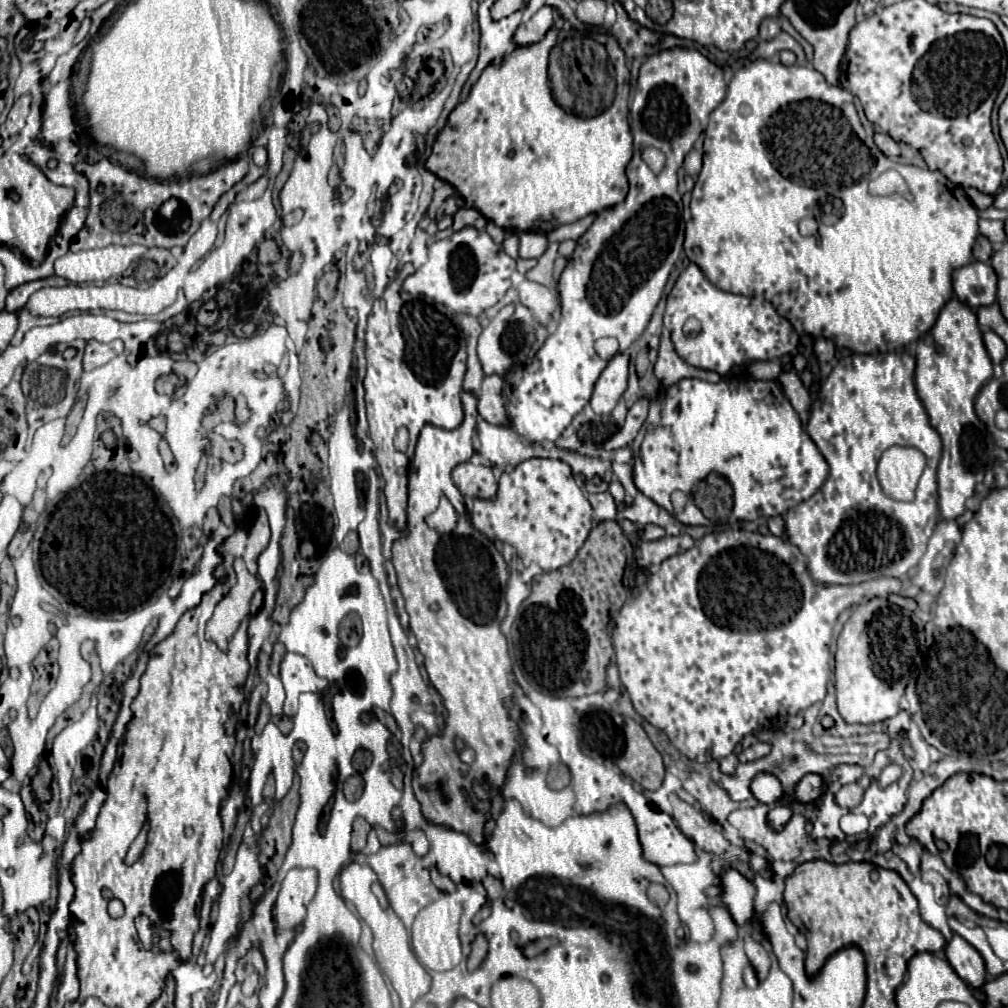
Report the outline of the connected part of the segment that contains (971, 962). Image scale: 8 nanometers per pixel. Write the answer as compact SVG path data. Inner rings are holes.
M953 935L953 939L945 947L945 955L949 965L955 969L955 973L973 989L979 989L987 981L985 973L985 961L981 961L981 955L959 935Z

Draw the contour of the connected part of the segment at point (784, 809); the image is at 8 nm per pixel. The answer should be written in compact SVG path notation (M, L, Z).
M779 803L778 805L781 806L776 806L769 811L767 819L774 830L781 831L786 822L791 818L793 811L787 803Z

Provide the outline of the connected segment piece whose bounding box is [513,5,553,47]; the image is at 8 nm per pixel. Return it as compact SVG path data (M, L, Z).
M545 5L527 23L519 25L513 37L515 47L529 47L533 43L539 43L551 27L553 27L553 9Z

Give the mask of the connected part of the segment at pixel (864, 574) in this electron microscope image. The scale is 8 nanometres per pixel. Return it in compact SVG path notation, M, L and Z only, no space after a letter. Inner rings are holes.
M903 353L903 355L889 355L887 359L883 361L877 361L873 355L849 355L849 357L843 357L839 359L839 363L833 367L827 383L823 385L823 389L819 391L819 397L817 401L813 403L813 409L811 409L811 417L807 421L807 433L809 437L815 441L815 445L819 447L821 455L827 459L829 463L829 477L825 481L825 485L813 495L809 497L807 501L801 501L799 505L795 505L793 509L789 509L785 513L785 533L787 533L787 539L799 547L799 551L803 553L805 561L807 561L807 569L809 569L809 575L813 577L815 583L819 585L853 585L853 583L859 583L859 581L869 581L869 579L877 579L881 575L887 575L887 577L905 577L909 573L909 567L915 567L919 563L919 559L923 557L923 553L927 551L927 541L937 525L937 465L939 465L939 459L941 459L941 437L939 433L929 425L929 419L927 419L927 413L923 409L923 403L921 399L917 397L917 391L915 391L915 359L909 355L909 353ZM893 445L905 445L905 447L913 447L913 449L919 449L921 453L925 453L925 459L927 459L927 467L925 467L925 473L923 477L919 479L919 485L917 485L917 497L913 501L897 501L897 499L891 499L889 495L883 493L883 489L879 487L879 481L877 481L877 461L881 459L881 453Z

